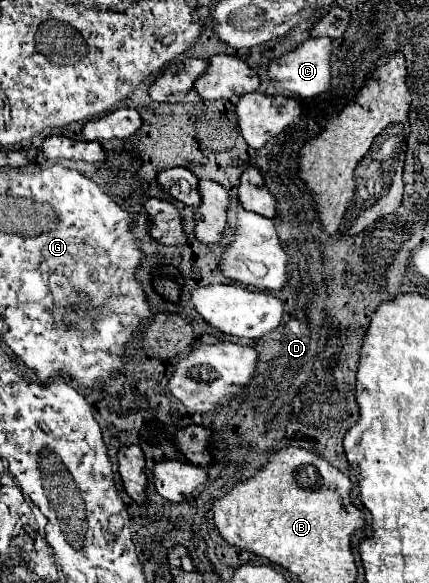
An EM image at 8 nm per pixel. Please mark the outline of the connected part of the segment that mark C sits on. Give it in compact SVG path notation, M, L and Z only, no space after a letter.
M329 37L307 39L295 51L289 51L283 57L269 63L269 79L275 83L277 91L291 91L295 95L321 95L331 89L333 81L331 51L333 51L333 39Z

